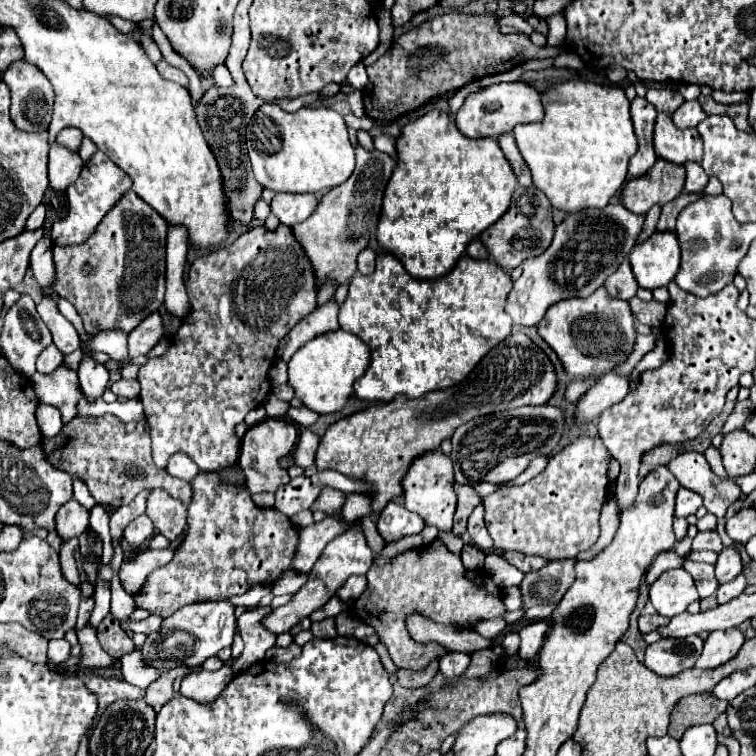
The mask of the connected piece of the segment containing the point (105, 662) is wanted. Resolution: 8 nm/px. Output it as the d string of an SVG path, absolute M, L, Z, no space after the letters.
M88 624L78 630L78 642L82 646L82 660L78 664L78 672L84 672L84 670L96 670L96 668L106 668L114 662L114 658L110 658L102 646L98 644L98 638L96 638L96 630L90 628Z

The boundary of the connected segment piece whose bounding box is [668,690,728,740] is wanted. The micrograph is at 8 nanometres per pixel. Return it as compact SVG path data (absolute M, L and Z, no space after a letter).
M712 690L694 694L694 696L686 696L676 702L676 706L672 708L672 714L670 714L670 728L668 728L670 736L680 740L686 728L690 728L694 724L710 722L726 710L728 702L714 700L714 696L710 696L710 692Z

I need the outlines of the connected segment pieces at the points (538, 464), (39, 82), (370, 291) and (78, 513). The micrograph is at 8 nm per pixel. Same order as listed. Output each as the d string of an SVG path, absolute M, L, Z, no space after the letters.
M540 456L540 458L536 458L536 460L530 464L530 468L528 468L526 472L522 472L514 482L510 482L510 484L506 484L506 486L512 486L512 484L524 484L524 482L532 480L534 476L538 476L538 474L546 468L546 464L548 464L548 456Z
M24 60L14 62L4 74L2 80L8 84L10 92L12 92L12 106L10 106L10 116L12 122L16 124L18 130L24 132L42 132L48 130L50 120L52 120L52 102L54 102L54 88L50 84L50 80L46 80L46 76L42 74L40 68L26 64Z
M386 252L380 254L376 258L376 270L370 276L354 274L348 296L338 312L340 328L362 338L372 352L370 368L362 378L356 380L354 394L362 400L388 402L398 394L418 398L426 392L444 390L462 382L484 358L484 354L510 334L512 320L504 310L510 288L510 274L494 260L474 260L464 254L450 274L434 280L416 280L404 270L396 256Z
M68 500L56 516L56 530L58 536L68 540L68 538L76 538L80 536L86 528L88 528L88 516L90 512L86 508L82 508L82 504L78 504L78 500Z

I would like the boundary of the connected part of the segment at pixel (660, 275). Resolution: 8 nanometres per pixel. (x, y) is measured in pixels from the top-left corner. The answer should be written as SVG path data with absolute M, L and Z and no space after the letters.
M654 232L630 252L630 266L640 288L668 286L680 268L680 246L674 232Z

